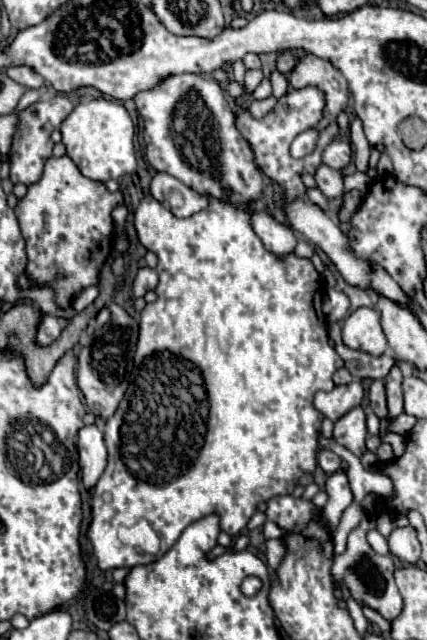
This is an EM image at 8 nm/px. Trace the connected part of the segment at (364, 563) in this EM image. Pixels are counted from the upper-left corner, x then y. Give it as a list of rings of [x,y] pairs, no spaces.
[[[364,516],[362,524],[348,534],[346,550],[342,554],[334,556],[334,566],[332,566],[332,580],[338,588],[346,586],[350,592],[350,598],[356,600],[360,606],[368,606],[376,610],[382,618],[394,620],[402,612],[402,596],[396,588],[394,582],[394,560],[392,556],[380,556],[372,550],[372,546],[366,542],[366,532],[370,528],[376,528],[376,520],[372,516]]]

